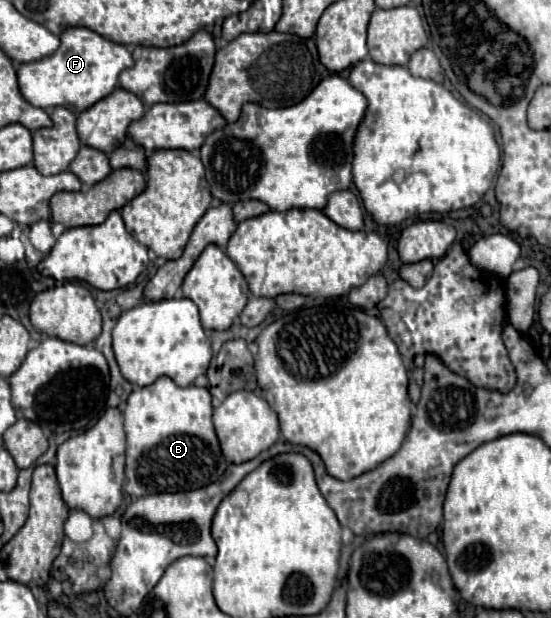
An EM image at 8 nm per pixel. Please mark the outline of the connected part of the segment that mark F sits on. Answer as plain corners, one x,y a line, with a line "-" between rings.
69,27
61,33
61,45
51,57
23,63
17,69
19,89
35,107
51,109
61,105
81,113
97,101
109,97
119,85
119,73
133,67
133,63
133,55
125,45
113,43
87,27

